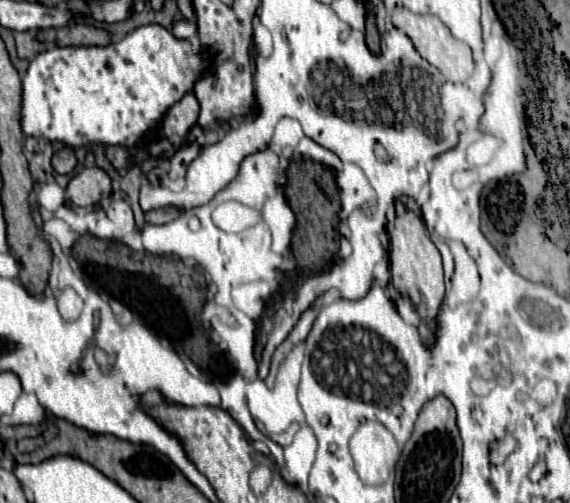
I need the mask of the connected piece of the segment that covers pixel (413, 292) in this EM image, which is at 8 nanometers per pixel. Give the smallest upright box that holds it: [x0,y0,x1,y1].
[390,211,444,321]

